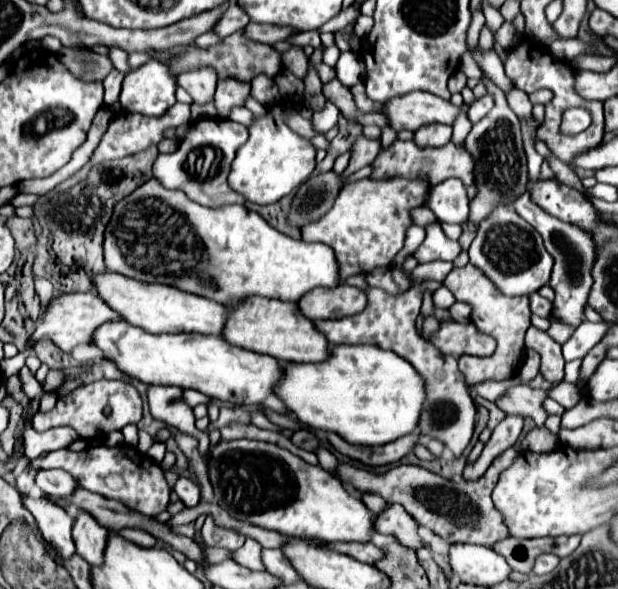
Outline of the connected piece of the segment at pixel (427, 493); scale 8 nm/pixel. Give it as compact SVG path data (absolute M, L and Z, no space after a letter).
M511 446L509 450L505 450L493 460L489 470L479 480L475 482L461 480L459 484L447 478L441 478L419 466L397 466L383 476L375 476L367 470L341 464L339 476L345 486L357 492L377 492L385 498L387 504L401 504L415 518L417 524L427 526L429 530L445 538L449 544L467 542L467 544L481 544L481 546L493 548L497 542L505 540L509 534L507 534L507 526L503 528L503 516L493 506L491 492L499 480L499 474L515 462L517 454L519 454L517 446Z

